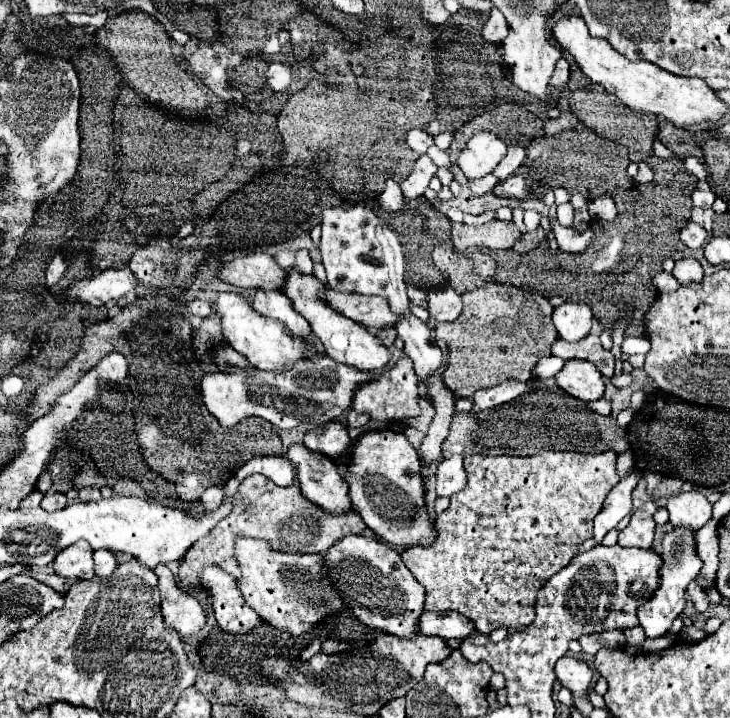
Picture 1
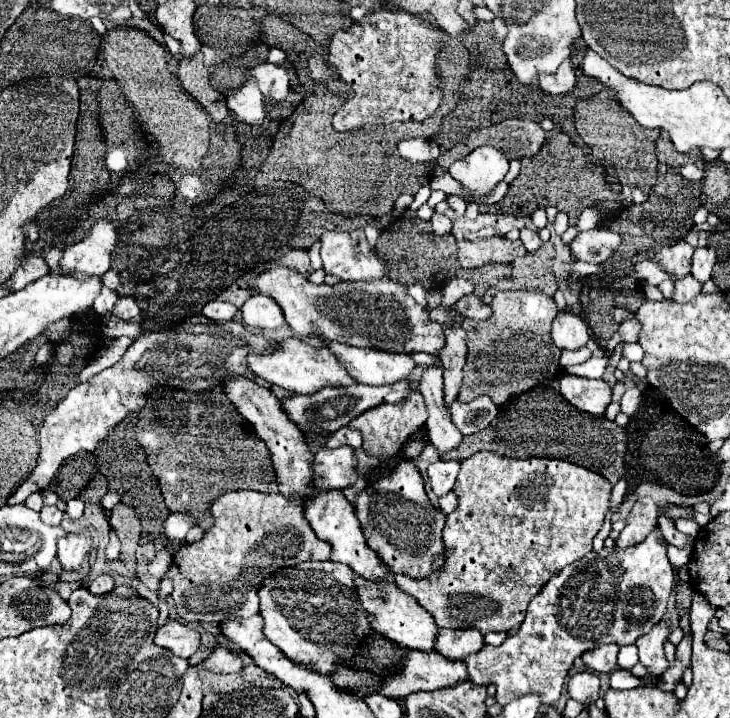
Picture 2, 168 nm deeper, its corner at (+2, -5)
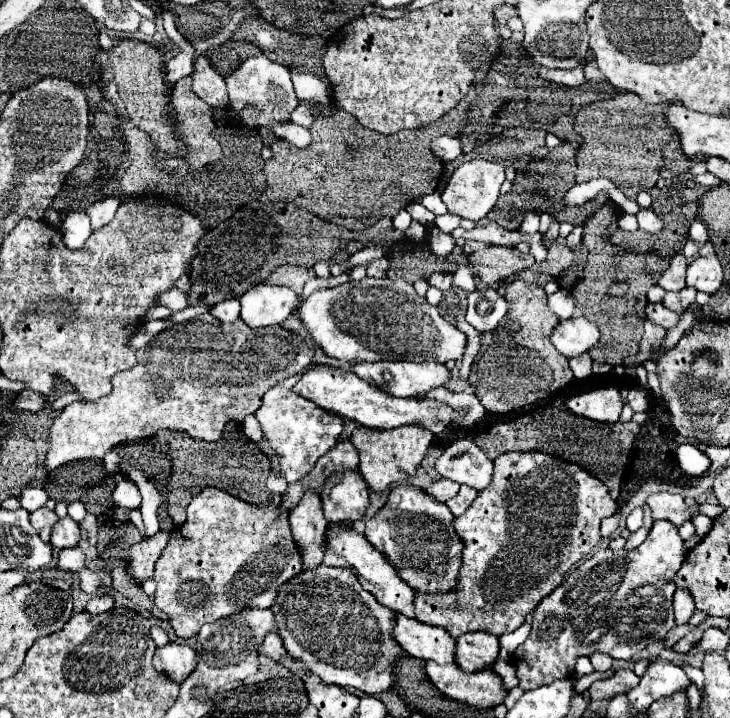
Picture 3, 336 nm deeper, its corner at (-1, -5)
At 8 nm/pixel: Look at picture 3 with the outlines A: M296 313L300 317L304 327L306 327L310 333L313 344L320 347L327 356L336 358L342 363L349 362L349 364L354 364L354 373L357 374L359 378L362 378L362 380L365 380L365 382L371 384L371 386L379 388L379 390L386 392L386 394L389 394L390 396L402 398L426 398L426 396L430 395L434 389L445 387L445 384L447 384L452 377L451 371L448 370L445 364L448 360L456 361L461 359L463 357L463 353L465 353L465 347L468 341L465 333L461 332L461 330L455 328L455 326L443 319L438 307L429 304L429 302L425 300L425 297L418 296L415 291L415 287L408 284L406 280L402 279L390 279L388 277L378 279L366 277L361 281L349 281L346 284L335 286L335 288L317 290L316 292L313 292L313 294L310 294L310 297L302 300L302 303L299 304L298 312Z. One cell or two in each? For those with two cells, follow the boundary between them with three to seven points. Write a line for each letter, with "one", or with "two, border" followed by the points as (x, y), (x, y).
A: two, border (354, 364), (361, 361), (371, 362), (379, 360), (434, 361), (444, 364)

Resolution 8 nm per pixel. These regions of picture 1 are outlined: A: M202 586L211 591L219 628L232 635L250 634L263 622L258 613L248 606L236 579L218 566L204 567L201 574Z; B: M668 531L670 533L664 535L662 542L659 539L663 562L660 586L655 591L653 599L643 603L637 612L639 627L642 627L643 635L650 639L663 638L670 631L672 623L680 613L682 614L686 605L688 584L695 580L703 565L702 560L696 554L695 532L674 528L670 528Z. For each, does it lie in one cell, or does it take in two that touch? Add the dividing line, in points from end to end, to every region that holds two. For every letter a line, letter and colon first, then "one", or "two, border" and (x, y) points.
A: one
B: one

